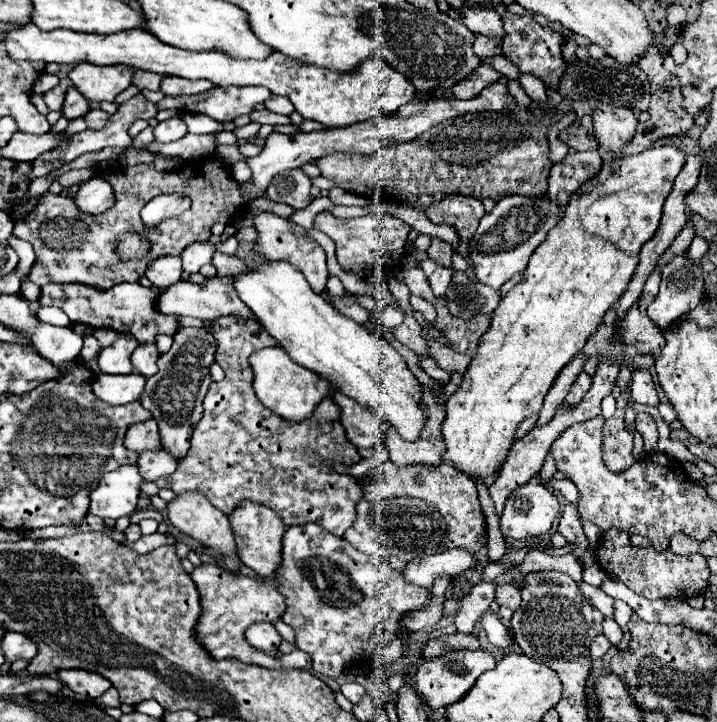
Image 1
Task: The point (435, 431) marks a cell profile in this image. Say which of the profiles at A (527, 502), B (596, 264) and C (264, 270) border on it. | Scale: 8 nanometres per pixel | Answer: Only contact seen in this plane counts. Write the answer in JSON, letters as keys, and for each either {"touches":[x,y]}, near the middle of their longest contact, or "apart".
{"A":"apart","B":{"touches":[441,431]},"C":{"touches":[423,427]}}

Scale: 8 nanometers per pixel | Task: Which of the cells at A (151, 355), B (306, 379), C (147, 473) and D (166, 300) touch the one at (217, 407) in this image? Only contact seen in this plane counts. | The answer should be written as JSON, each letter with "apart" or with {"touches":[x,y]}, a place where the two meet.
{"A":"apart","B":{"touches":[266,405]},"C":{"touches":[169,475]},"D":{"touches":[230,316]}}

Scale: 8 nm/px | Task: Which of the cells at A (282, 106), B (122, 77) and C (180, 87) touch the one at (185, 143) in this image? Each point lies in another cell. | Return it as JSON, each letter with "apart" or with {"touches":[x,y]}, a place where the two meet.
{"A":"apart","B":"apart","C":"apart"}

